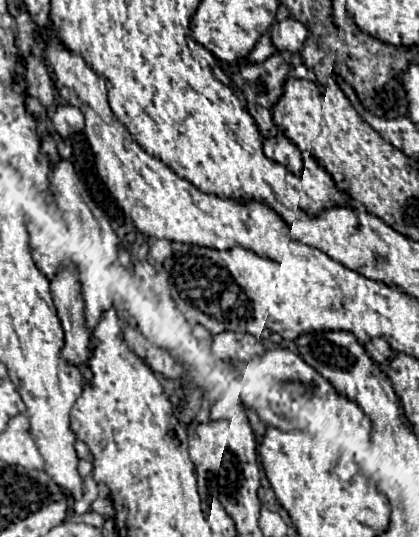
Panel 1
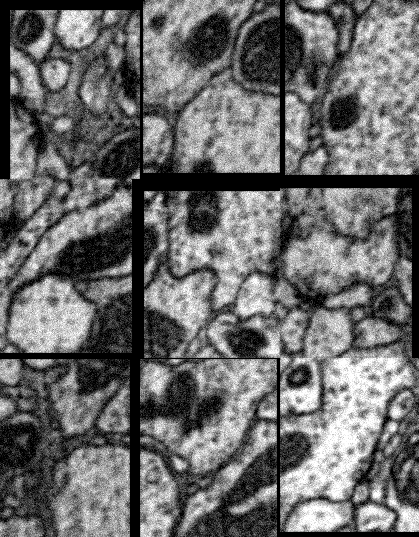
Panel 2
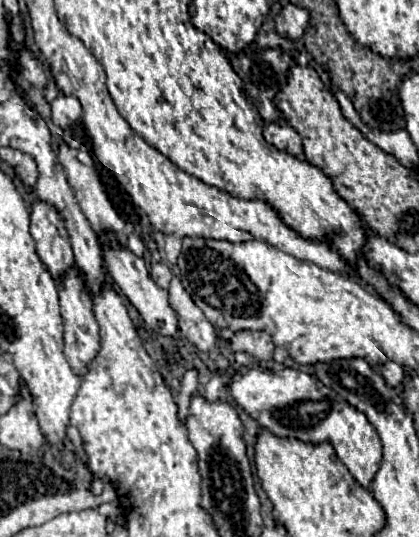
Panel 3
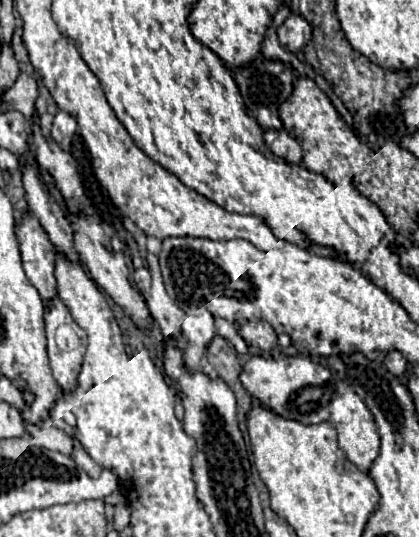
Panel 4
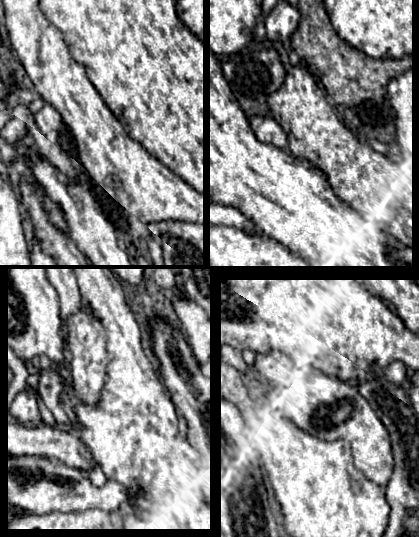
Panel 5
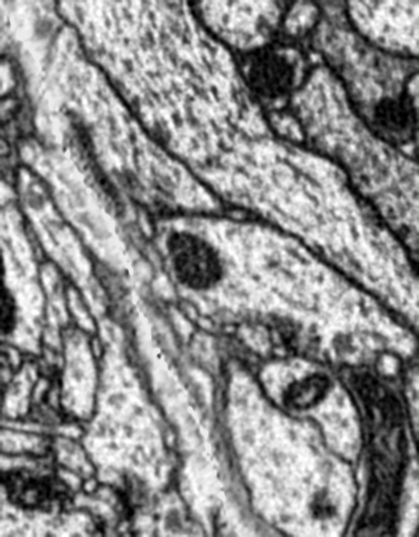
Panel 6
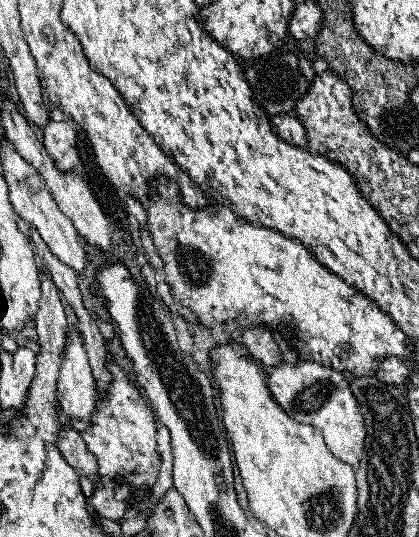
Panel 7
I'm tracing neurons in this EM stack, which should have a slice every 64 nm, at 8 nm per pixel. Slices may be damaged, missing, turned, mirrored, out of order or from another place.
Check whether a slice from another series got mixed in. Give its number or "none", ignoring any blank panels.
2

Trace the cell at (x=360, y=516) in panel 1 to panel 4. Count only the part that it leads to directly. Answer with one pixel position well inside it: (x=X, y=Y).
(x=327, y=501)

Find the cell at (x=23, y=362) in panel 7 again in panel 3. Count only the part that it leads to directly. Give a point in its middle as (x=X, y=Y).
(x=17, y=429)

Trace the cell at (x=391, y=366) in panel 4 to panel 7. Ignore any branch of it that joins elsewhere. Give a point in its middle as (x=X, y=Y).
(x=395, y=372)

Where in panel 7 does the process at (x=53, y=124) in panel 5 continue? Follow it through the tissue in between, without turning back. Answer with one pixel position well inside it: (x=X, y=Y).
(x=60, y=141)

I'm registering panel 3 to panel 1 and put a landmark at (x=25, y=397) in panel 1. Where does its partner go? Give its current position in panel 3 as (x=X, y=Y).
(x=30, y=385)

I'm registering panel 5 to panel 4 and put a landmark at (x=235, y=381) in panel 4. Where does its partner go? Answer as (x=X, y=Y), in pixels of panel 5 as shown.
(x=246, y=412)

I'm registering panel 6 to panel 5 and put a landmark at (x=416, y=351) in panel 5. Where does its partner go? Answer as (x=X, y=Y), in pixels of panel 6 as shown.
(x=407, y=343)

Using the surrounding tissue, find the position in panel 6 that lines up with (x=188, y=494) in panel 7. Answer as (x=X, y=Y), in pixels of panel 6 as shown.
(x=192, y=500)

